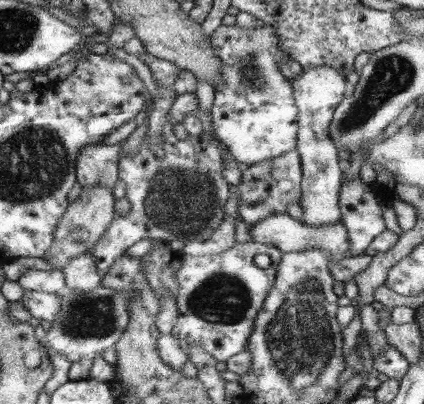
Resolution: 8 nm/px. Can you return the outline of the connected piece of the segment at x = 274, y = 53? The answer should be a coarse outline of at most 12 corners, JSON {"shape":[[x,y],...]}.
{"shape":[[221,25],[211,128],[245,167],[297,146],[277,29]]}

